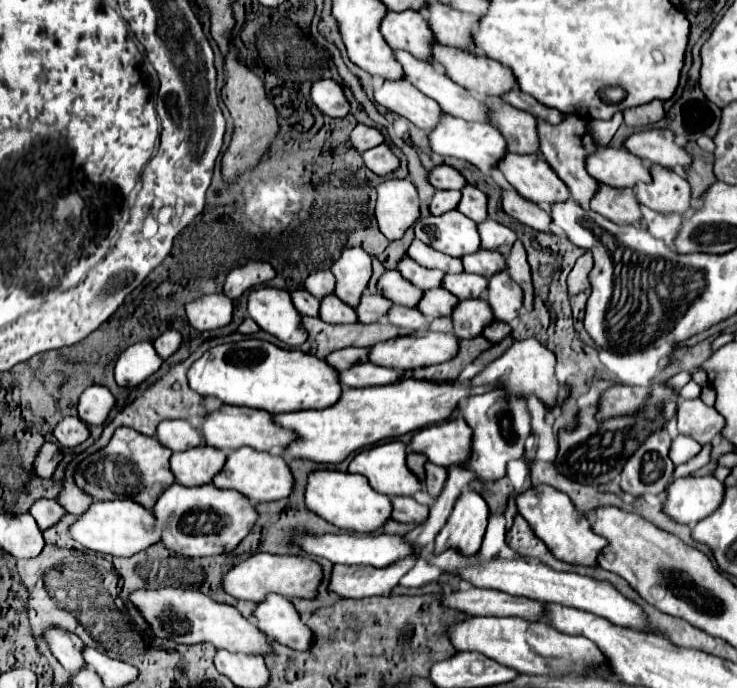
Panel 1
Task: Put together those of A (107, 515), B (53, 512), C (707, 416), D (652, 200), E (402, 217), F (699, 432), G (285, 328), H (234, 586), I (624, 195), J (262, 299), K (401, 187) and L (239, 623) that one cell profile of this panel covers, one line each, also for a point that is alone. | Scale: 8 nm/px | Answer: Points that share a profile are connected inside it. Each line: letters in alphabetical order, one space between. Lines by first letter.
A
B
C F
D
E K
G J
H
I
L

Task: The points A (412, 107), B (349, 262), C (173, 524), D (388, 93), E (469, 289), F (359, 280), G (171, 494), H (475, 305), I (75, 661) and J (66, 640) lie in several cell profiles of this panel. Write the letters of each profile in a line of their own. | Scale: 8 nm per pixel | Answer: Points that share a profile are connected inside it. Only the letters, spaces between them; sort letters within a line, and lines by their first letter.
A D
B F
C G
E
H
I J

